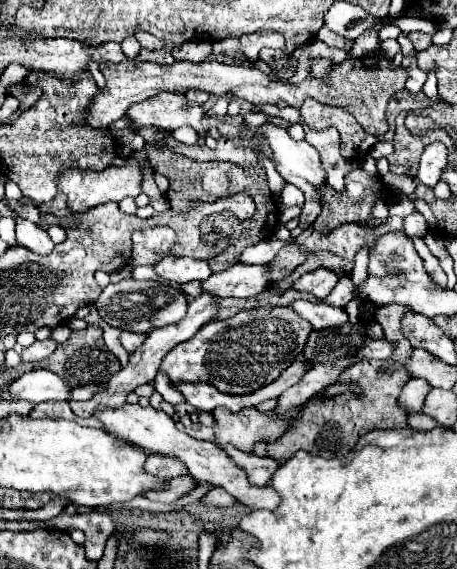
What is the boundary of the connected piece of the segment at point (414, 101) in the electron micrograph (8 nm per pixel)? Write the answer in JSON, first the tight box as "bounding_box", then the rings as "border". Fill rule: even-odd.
{"bounding_box":[385,93,441,141],"border":[[[399,93],[399,99],[389,99],[389,107],[387,107],[387,121],[389,121],[389,133],[385,135],[387,141],[393,139],[393,133],[395,133],[395,117],[401,113],[401,111],[417,111],[417,109],[423,109],[431,103],[437,103],[441,99],[429,99],[425,97],[423,93]]]}

